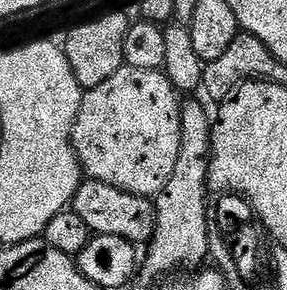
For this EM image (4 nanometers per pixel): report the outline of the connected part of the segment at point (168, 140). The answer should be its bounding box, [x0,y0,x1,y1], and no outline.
[71,63,181,199]

